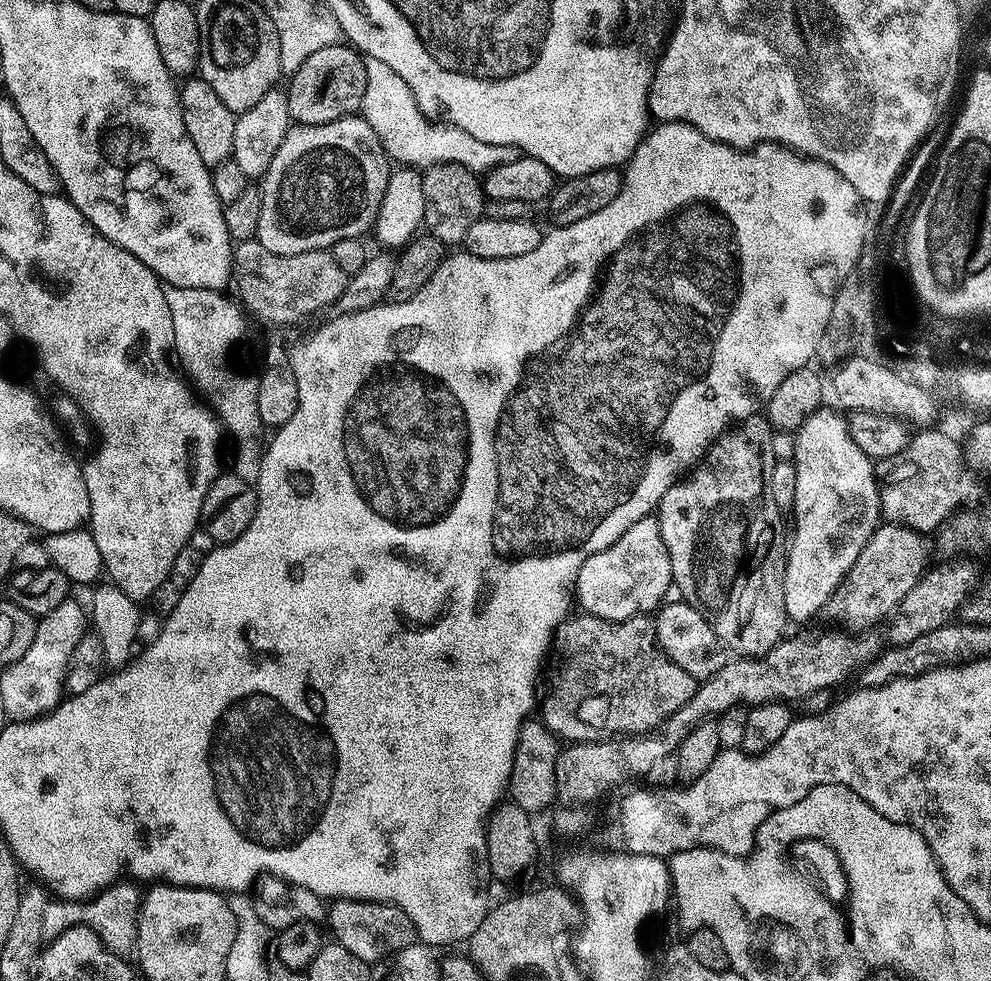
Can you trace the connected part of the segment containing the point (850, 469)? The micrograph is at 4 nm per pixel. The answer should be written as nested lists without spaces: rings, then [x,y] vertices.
[[[822,406],[795,433],[796,449],[790,453],[790,459],[796,465],[794,482],[794,502],[790,509],[790,535],[786,540],[784,558],[784,601],[786,614],[793,625],[804,624],[815,612],[819,613],[828,600],[836,593],[838,586],[858,554],[870,542],[882,520],[880,510],[880,486],[874,467],[874,461],[858,448],[858,442],[852,436],[849,421],[839,416],[839,411],[831,412],[828,406]]]

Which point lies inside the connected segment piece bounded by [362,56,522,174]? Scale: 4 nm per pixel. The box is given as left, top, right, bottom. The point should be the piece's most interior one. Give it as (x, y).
(416, 141)

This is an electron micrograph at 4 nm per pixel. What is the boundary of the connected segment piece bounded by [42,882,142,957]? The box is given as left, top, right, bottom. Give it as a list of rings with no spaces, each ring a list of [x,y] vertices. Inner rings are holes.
[[[117,882],[91,898],[53,899],[46,906],[46,918],[42,921],[42,934],[45,941],[58,938],[58,934],[81,924],[87,928],[93,928],[109,950],[118,953],[119,956],[127,957],[136,946],[136,923],[140,917],[142,892],[135,887],[139,888],[132,882]]]

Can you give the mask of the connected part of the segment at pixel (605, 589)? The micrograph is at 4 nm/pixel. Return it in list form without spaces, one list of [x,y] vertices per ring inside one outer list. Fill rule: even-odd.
[[[650,515],[634,522],[606,550],[582,562],[582,570],[576,575],[574,600],[584,607],[581,609],[587,615],[603,620],[628,620],[632,616],[655,613],[672,587],[670,556],[662,542],[660,522],[655,515]]]

